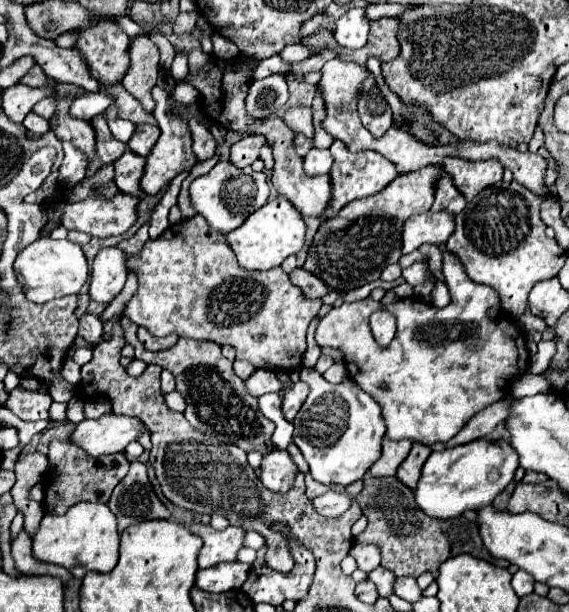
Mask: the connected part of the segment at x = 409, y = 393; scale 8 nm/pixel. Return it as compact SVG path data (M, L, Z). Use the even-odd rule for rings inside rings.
M441 249L443 255L443 275L451 293L451 303L443 309L435 305L421 303L419 299L399 299L393 305L385 305L397 319L397 333L389 347L379 347L371 335L369 317L377 311L373 299L361 299L355 303L341 303L333 307L317 325L315 339L321 347L337 347L343 351L343 361L353 371L349 377L365 387L373 399L377 399L383 407L383 417L387 423L389 439L411 439L425 445L433 445L437 441L449 441L459 433L459 429L481 409L487 405L501 401L509 395L509 383L527 371L527 337L525 331L511 319L507 313L503 315L499 293L489 285L479 285L465 275L465 267L457 255L447 249ZM489 311L497 311L497 317L491 317Z

